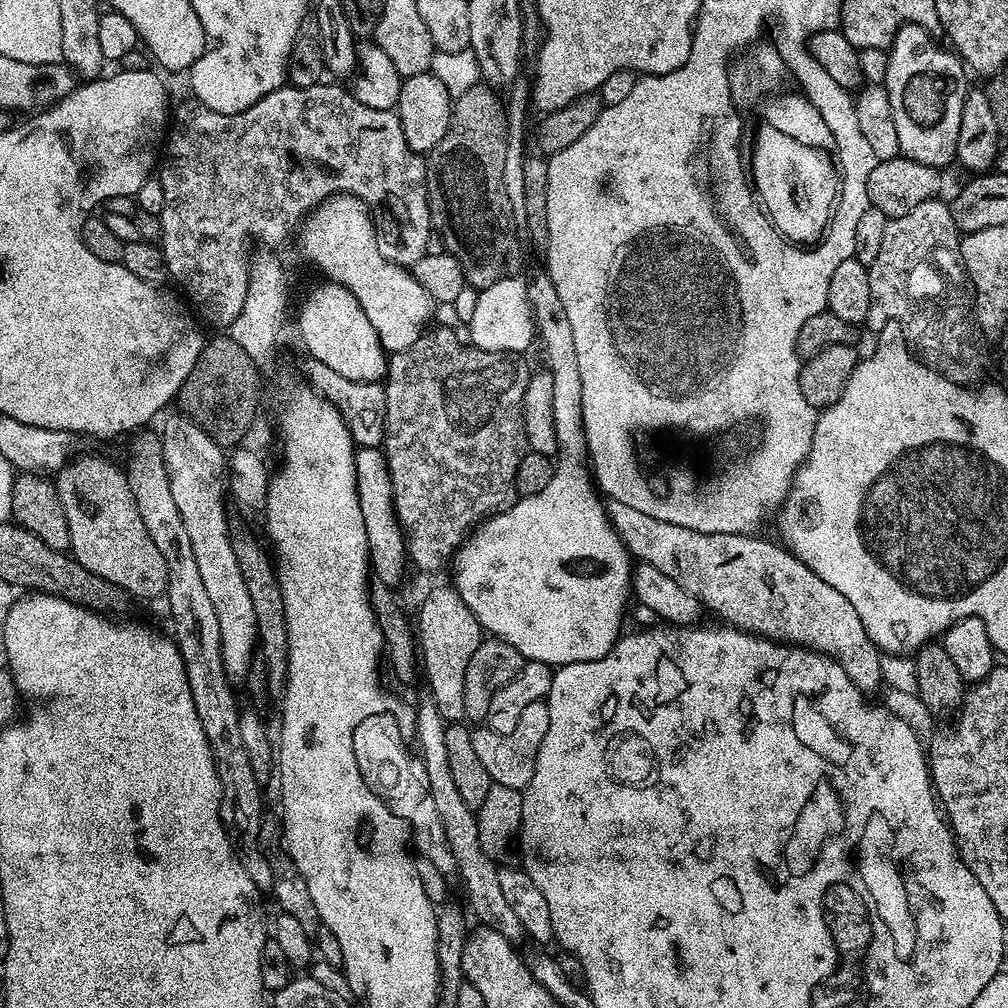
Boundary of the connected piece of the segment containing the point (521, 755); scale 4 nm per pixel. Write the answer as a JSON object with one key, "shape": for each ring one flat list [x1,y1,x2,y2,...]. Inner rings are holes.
{"shape":[[544,700,530,702,530,706,522,710,518,726,514,726,510,734,498,734,486,726,477,727,472,733,474,754,478,754,482,766,486,766,486,774,490,774,493,784,523,790,528,787,530,778,534,778,534,766,540,753,542,738,546,738,546,730,550,730,550,710,547,703]]}

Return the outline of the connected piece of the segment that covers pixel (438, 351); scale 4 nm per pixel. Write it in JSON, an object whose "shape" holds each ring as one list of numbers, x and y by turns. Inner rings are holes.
{"shape":[[444,328,441,332,436,332,431,336,431,334,425,334,420,337,419,347,415,349,414,355,417,356,416,365,411,368,408,364,403,364,403,359,396,358,391,361,390,367,386,373,386,389,387,389,387,397,388,397,388,411,387,411,387,420,385,422,385,434,384,441,382,445,382,451,384,453,385,458,388,460,388,468,390,478,392,479,392,490,393,490,393,502,396,508,396,517,399,520,399,524,401,528,403,528,404,532,404,540,407,544,407,559,417,564,418,567,421,568,424,572,436,572,440,567,447,565,449,561,455,557,456,551,460,549,461,544,464,543,465,540,468,539,470,533,483,521,485,518,499,513,501,509,505,507,517,495,516,488,516,475,518,474,519,463,522,462,524,455,526,453,526,449,529,447,527,434,524,433,524,422,523,422,523,394,526,392,526,386,528,382,528,377,530,375,529,369,524,368,512,368,512,364,507,355,503,352,486,352,480,348,473,347,471,343,464,342,464,344,460,344,460,340,455,336,454,333,451,332,450,329]]}

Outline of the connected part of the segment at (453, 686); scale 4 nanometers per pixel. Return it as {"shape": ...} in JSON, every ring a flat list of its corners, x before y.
{"shape":[[455,587,436,588,425,598,420,610,420,624,418,620,422,670,428,674,427,689,445,722,460,722,465,719,466,666,470,666,470,658,474,658,474,650,478,650,481,639,481,626,470,606,457,594]]}

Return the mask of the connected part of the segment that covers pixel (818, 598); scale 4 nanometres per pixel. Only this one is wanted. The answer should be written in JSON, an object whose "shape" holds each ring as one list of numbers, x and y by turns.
{"shape":[[613,499,607,501,606,507,613,530,619,534,629,553,637,561,650,563,662,570,667,577,674,578,678,585,700,600,708,612,717,612,724,619,721,621,733,628,743,628,745,632,767,636,770,640,811,648,813,652,823,652,826,656,834,657,865,694,871,694,876,687,881,687,882,653,870,634,866,634,866,626,862,626,862,618,858,618,858,610,854,610,852,601,846,598,846,594,834,590,830,582,822,582,822,578,818,578,814,570,810,570,798,557,793,556,787,547,779,543,771,544,770,541,763,540,760,534,702,534,698,530,686,530,686,526,662,522,662,518,642,514,642,510]]}

